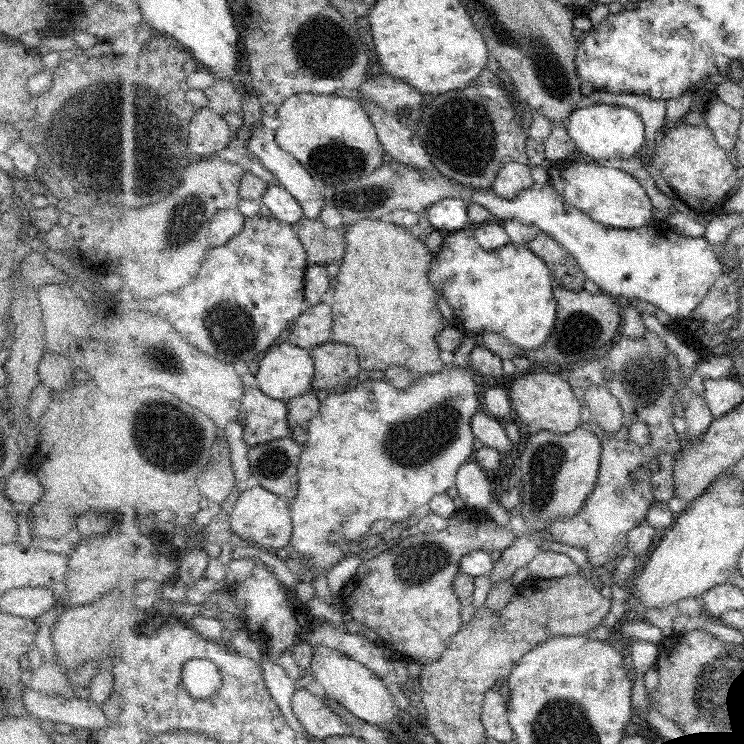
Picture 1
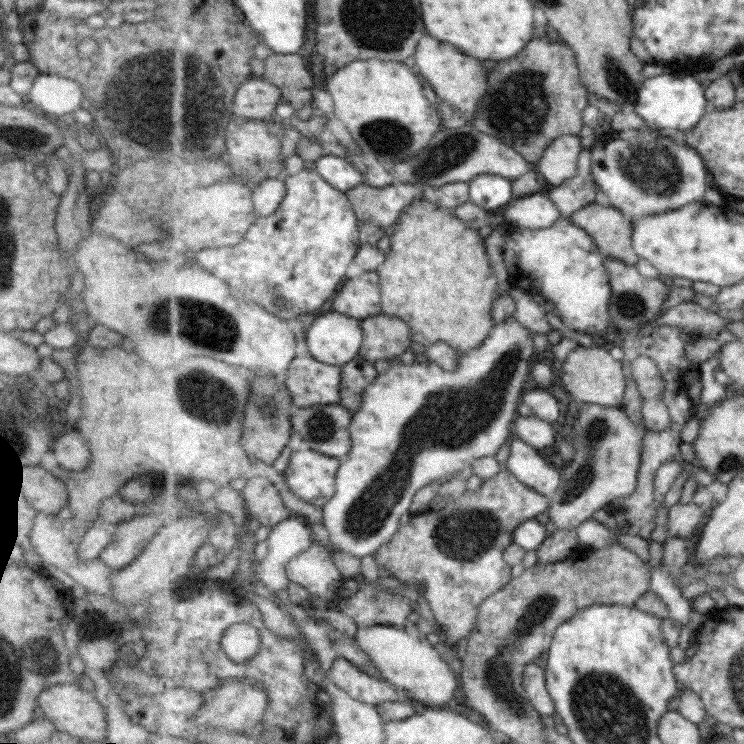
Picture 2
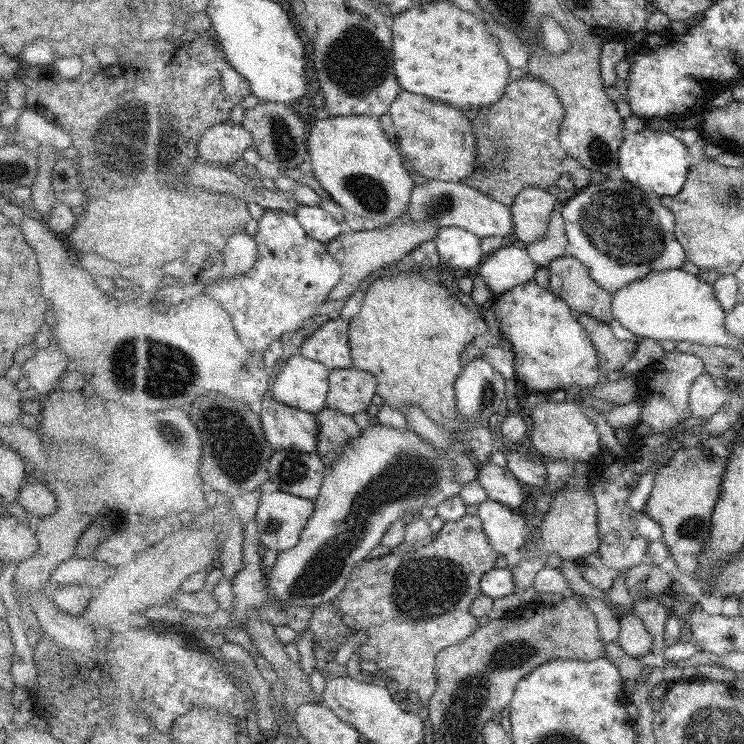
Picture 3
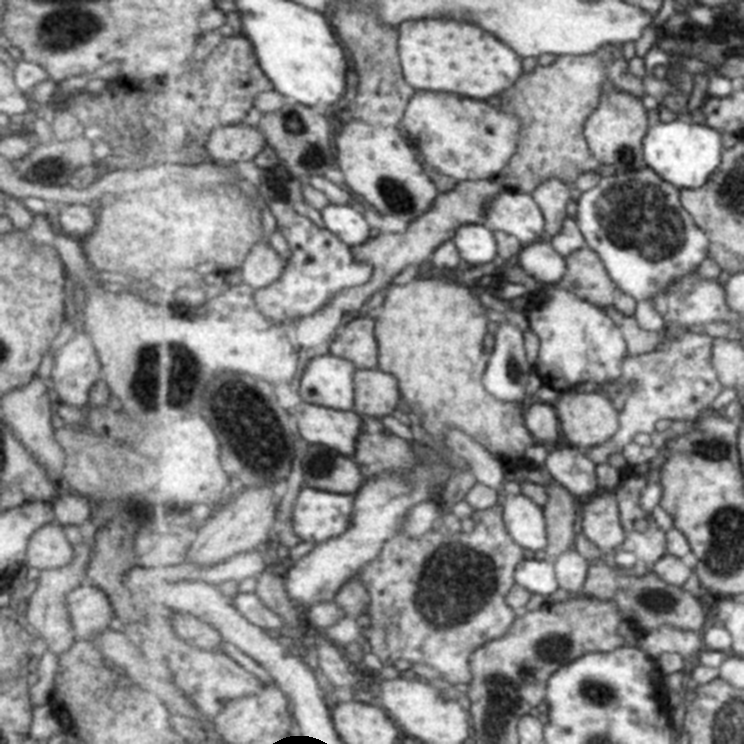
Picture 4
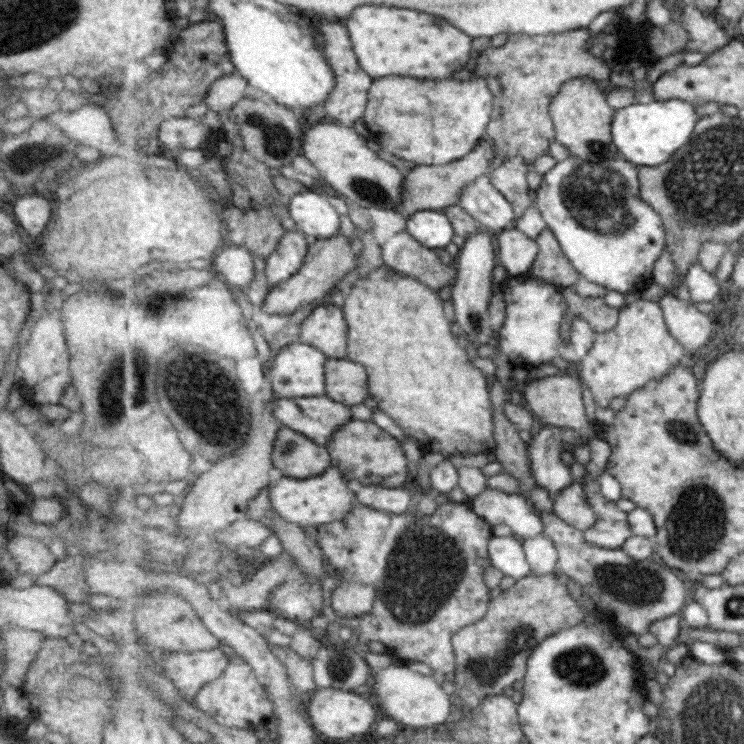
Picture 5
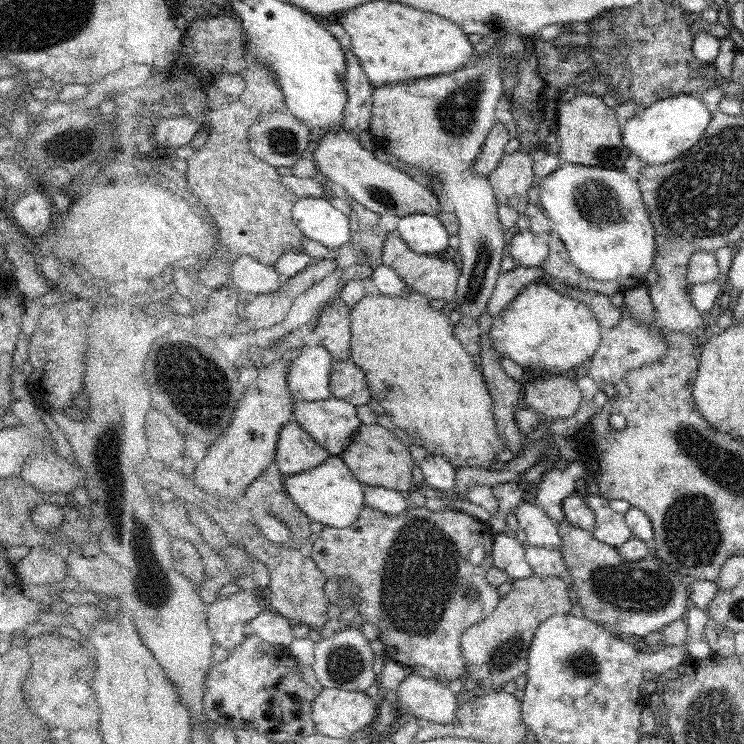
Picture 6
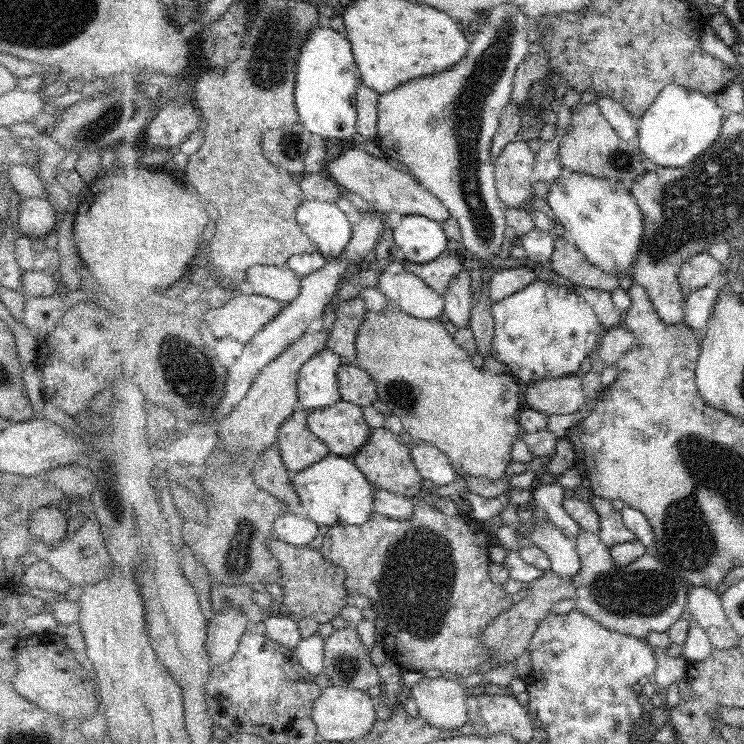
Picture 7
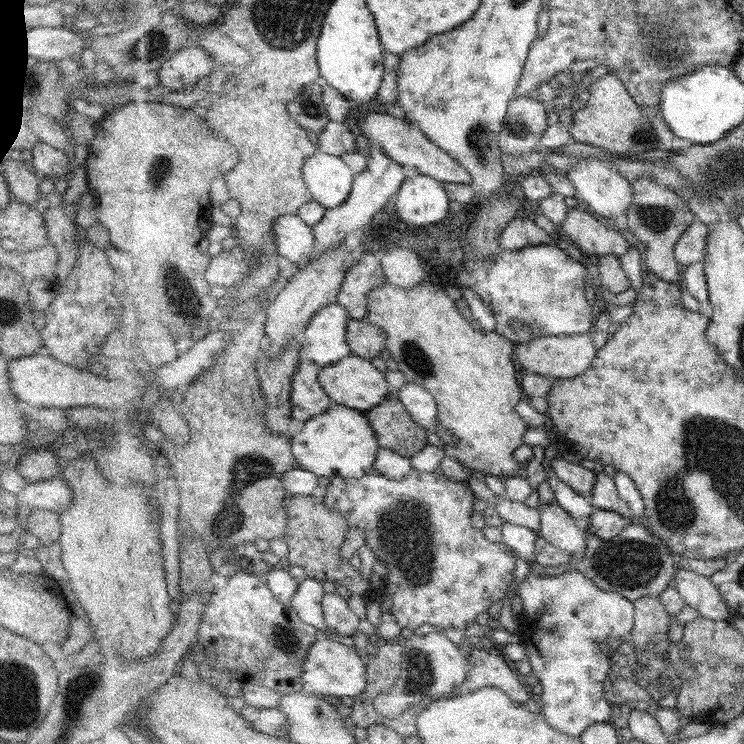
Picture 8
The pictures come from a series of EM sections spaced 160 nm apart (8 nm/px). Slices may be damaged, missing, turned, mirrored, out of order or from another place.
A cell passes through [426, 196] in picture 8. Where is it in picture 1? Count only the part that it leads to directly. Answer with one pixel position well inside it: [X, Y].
[451, 215]

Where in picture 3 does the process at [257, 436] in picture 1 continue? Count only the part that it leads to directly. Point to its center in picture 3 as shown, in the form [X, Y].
[288, 427]

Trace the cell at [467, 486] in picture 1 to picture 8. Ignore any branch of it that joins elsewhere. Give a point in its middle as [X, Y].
[559, 527]

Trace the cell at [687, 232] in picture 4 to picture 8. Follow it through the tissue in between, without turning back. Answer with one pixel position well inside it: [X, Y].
[604, 189]

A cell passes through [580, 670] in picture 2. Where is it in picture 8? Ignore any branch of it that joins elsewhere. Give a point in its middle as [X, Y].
[563, 618]

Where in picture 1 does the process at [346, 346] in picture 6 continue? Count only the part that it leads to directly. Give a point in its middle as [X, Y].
[315, 327]

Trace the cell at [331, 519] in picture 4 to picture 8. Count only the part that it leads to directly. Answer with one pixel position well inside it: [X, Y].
[342, 443]

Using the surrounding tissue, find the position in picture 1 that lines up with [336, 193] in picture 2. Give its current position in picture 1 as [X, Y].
[288, 226]

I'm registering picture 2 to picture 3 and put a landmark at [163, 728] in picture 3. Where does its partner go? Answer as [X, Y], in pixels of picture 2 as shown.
[207, 685]

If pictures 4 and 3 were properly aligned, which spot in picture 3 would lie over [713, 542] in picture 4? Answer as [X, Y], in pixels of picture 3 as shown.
[686, 553]

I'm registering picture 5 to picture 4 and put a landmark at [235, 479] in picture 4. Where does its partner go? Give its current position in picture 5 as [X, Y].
[203, 470]

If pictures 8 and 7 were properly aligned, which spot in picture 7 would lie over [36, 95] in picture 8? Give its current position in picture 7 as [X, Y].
[24, 159]

